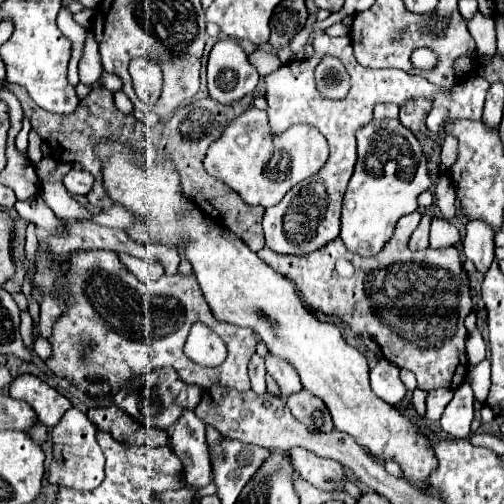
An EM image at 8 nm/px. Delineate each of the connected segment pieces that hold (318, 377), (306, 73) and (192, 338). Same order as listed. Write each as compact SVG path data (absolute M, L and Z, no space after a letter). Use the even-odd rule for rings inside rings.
M111 138L99 140L95 154L103 164L105 194L113 204L129 210L135 220L125 230L131 240L139 244L163 244L175 250L183 248L183 256L191 264L203 296L219 322L251 328L271 354L287 360L297 370L303 388L325 402L337 430L351 434L357 444L377 458L395 458L415 484L429 476L437 466L433 450L429 450L429 440L419 434L407 416L371 392L365 356L341 338L335 324L319 322L299 300L295 286L285 276L267 266L237 234L213 224L197 208L183 192L179 172L169 154L153 148L131 148Z
M317 34L313 40L313 48L315 48L315 56L305 58L305 60L291 60L289 64L281 66L277 72L271 72L265 76L265 100L269 104L267 114L269 114L269 124L273 126L273 134L281 134L281 130L287 130L293 122L307 122L307 124L313 124L315 128L319 128L319 132L327 138L329 150L331 150L329 162L325 164L323 170L319 170L313 178L307 178L305 182L293 186L279 204L269 206L265 210L263 230L267 248L277 254L283 254L283 256L311 254L313 250L323 248L327 242L331 242L339 236L341 202L343 202L343 194L347 190L347 184L353 176L353 168L357 162L355 132L373 122L375 104L393 102L393 104L402 106L409 100L415 100L421 96L431 98L433 106L431 106L429 114L425 116L425 126L433 134L439 134L439 126L443 120L453 120L453 118L477 120L477 118L481 118L483 100L485 100L487 88L489 88L489 82L485 82L477 74L473 74L465 80L459 80L451 88L443 88L443 86L435 86L435 84L427 82L421 76L407 74L403 70L365 68L353 56L351 38L331 38L327 34ZM325 54L337 56L351 74L351 90L349 90L347 98L343 98L339 102L329 100L315 90L313 70L317 66L317 60L321 60Z
M195 324L185 344L185 354L201 366L219 366L225 360L225 344L207 326Z

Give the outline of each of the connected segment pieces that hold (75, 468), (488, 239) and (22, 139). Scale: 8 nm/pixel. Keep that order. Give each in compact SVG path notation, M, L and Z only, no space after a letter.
M71 408L65 412L59 424L51 430L51 440L53 440L53 462L49 468L51 484L69 486L77 490L91 490L103 482L105 458L95 440L95 430L97 428L93 426L93 422L89 422L87 414L83 414L79 408Z
M469 222L467 234L463 240L463 252L467 260L471 260L477 272L487 272L493 262L493 230L489 226L481 226L481 222Z
M25 118L25 122L22 124L22 131L19 132L15 140L18 150L25 155L27 155L29 130L31 130L31 124L29 124L29 120Z

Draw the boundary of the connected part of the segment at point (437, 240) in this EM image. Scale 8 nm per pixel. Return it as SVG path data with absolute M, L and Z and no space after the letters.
M433 217L430 225L429 247L433 249L457 245L461 242L459 231L446 220Z

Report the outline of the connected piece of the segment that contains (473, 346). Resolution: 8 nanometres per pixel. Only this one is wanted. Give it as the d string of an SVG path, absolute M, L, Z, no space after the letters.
M478 330L469 333L466 340L466 354L469 365L473 366L486 358L486 344Z

